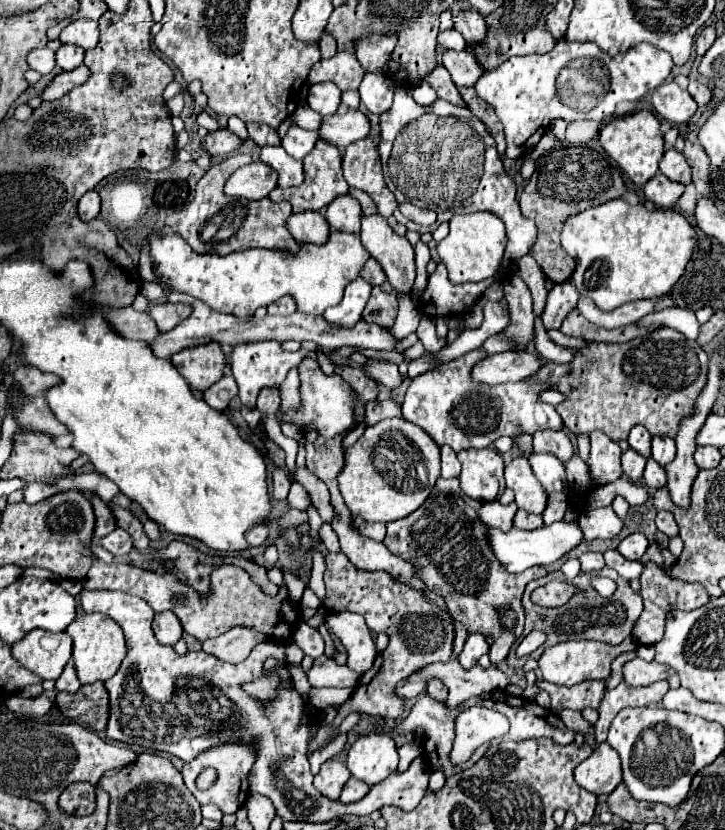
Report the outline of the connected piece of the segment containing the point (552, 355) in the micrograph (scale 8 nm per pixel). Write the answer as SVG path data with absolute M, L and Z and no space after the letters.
M536 320L536 354L544 360L544 362L572 362L574 360L574 350L570 348L562 348L556 342L552 342L542 326L542 322Z

